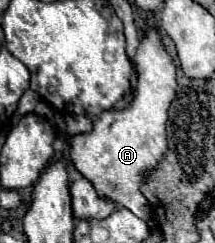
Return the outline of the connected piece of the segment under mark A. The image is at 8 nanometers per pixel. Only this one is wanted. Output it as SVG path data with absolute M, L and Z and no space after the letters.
M146 28L144 30L144 38L140 40L140 46L136 50L134 56L134 72L136 72L136 90L128 104L128 108L122 110L106 110L102 112L96 120L94 120L94 130L88 134L68 134L68 142L70 142L70 158L74 162L74 166L78 168L78 172L88 178L96 192L102 198L112 198L116 204L128 208L130 212L134 212L138 218L150 222L150 206L148 200L140 194L140 184L144 182L144 170L150 170L158 164L158 160L162 158L164 150L166 150L166 122L168 122L168 108L172 98L176 98L176 66L170 58L170 54L164 50L162 40L158 36L158 30Z

